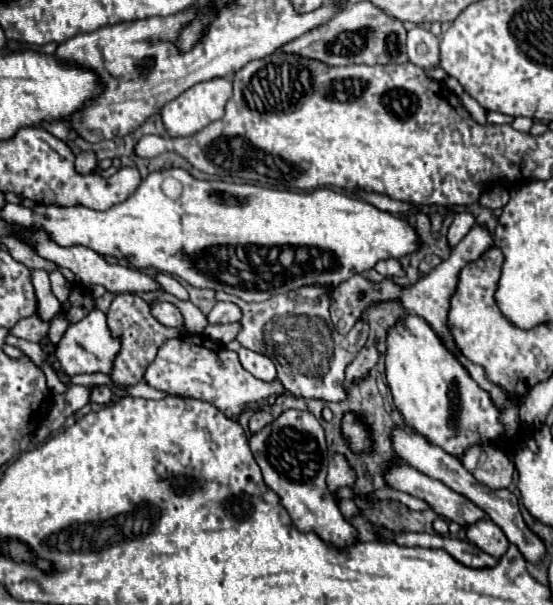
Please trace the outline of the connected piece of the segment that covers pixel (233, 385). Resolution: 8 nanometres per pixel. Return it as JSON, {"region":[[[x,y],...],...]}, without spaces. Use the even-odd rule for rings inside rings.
{"region":[[[184,334],[174,340],[168,340],[158,350],[154,362],[148,366],[144,380],[152,388],[162,392],[210,402],[228,418],[238,418],[246,410],[264,410],[272,406],[280,394],[284,394],[284,386],[278,378],[272,382],[264,382],[250,376],[250,372],[242,368],[236,352],[224,346],[216,348],[212,340],[200,334]]]}

